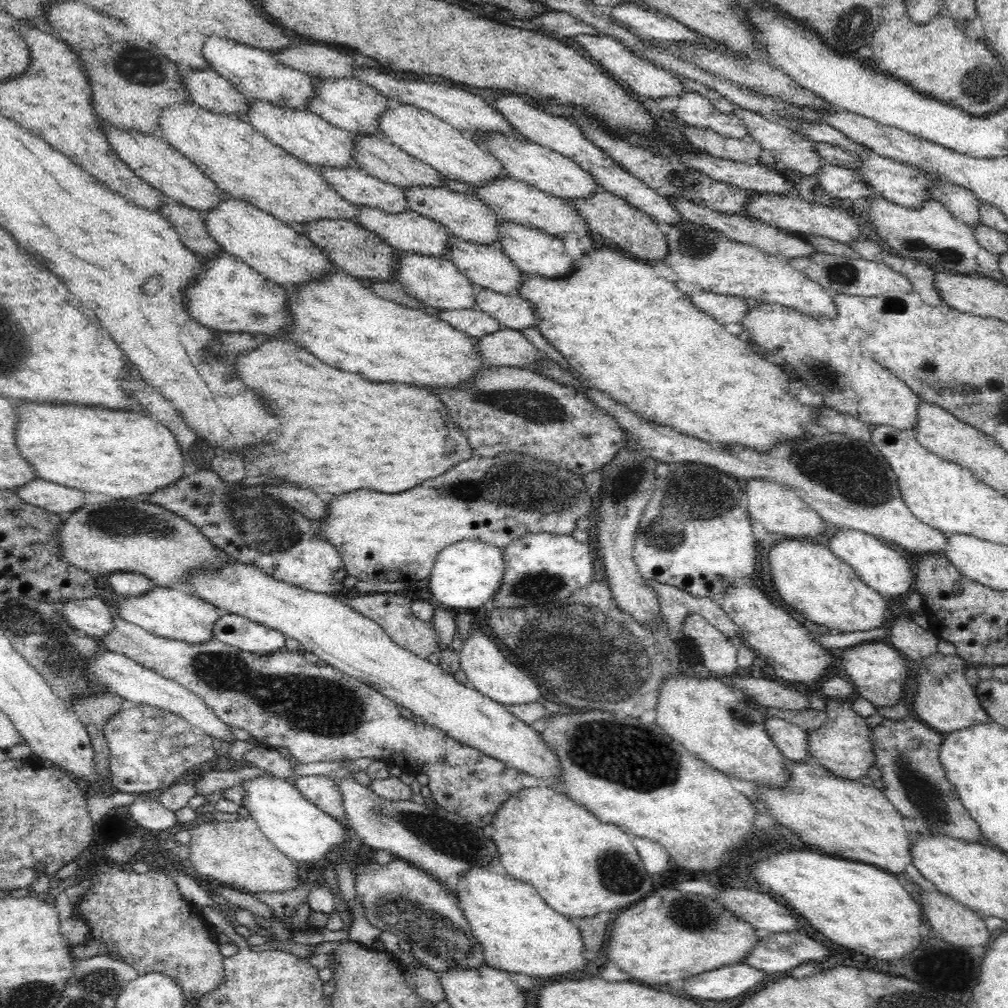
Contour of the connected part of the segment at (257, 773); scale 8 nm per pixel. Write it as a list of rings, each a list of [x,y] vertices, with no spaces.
[[[243,766],[239,771],[205,771],[191,776],[190,781],[195,781],[197,786],[197,794],[204,796],[216,792],[216,790],[224,790],[230,787],[236,787],[242,781],[250,780],[254,777],[276,777],[267,774],[261,768]]]

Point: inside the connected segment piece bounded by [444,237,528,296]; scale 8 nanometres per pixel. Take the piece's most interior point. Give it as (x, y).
(486, 266)

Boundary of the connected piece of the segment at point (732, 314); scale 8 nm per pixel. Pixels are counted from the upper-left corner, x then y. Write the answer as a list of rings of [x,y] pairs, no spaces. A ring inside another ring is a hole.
[[[697,291],[689,297],[696,308],[709,314],[722,325],[730,322],[741,324],[741,320],[751,309],[746,305],[744,298],[714,294],[710,291]]]

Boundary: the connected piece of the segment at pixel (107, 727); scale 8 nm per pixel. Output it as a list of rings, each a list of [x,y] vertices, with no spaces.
[[[126,705],[118,714],[104,725],[104,739],[109,749],[109,781],[116,791],[137,792],[146,795],[147,793],[158,793],[166,787],[172,786],[176,778],[184,775],[193,766],[199,765],[214,758],[222,758],[228,754],[224,749],[217,752],[213,748],[213,739],[206,735],[203,730],[186,722],[184,718],[176,714],[168,713],[158,708],[147,705]]]

